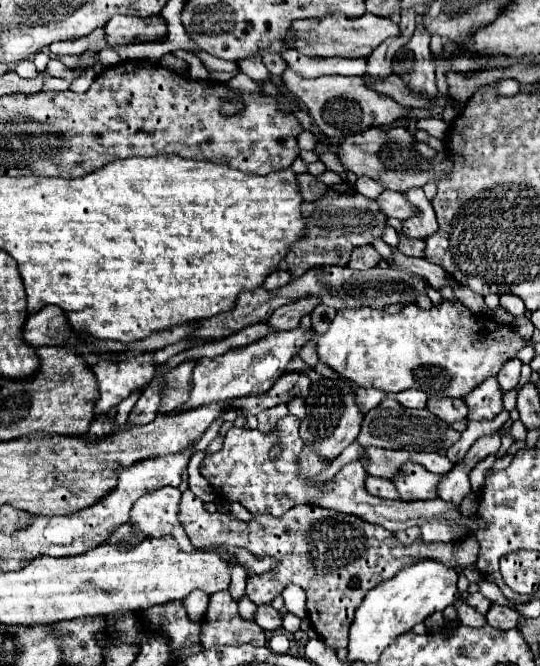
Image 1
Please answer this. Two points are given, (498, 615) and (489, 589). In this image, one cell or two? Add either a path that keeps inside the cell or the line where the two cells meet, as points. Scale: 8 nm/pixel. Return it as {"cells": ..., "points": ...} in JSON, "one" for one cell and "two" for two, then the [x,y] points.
{"cells":"two","points":[[492,603],[507,605],[513,607],[514,609],[519,609]]}

